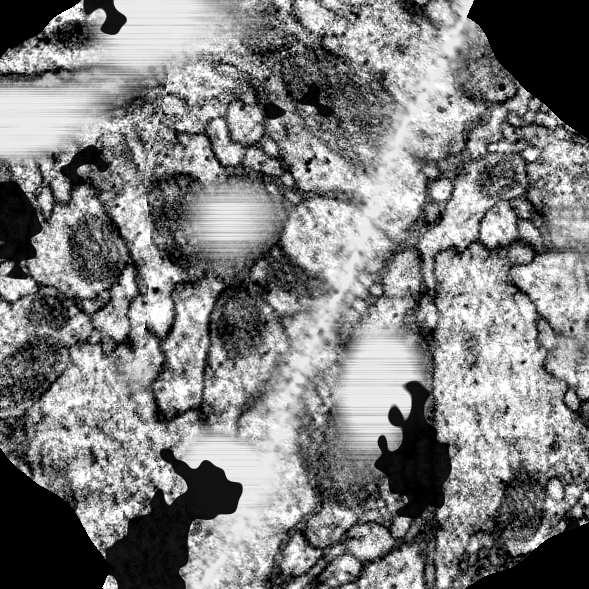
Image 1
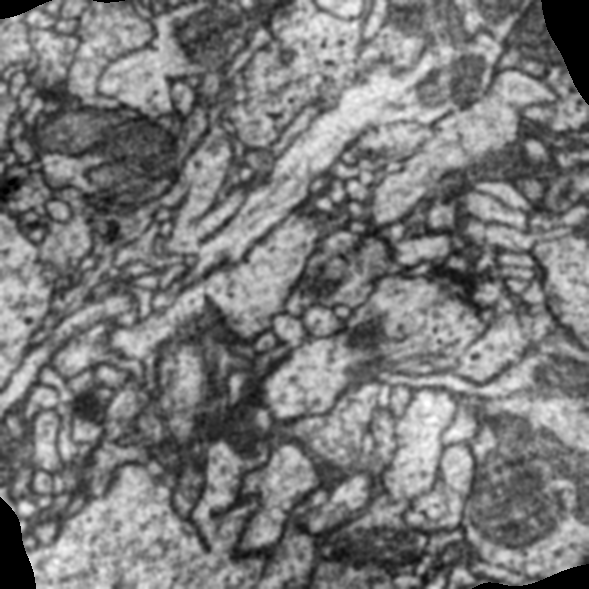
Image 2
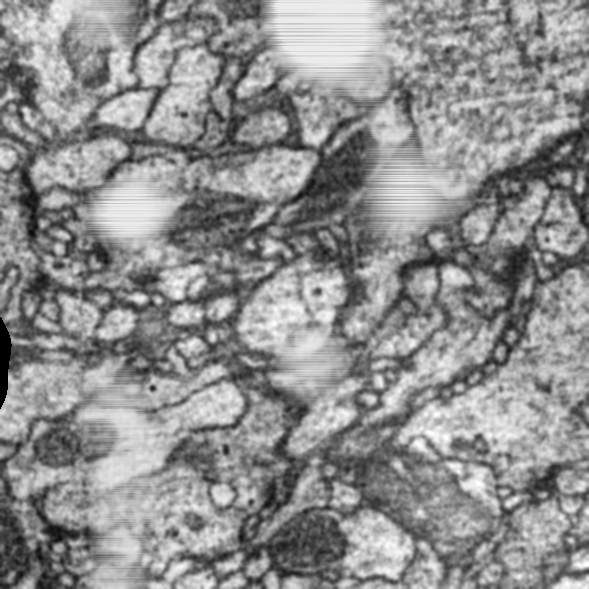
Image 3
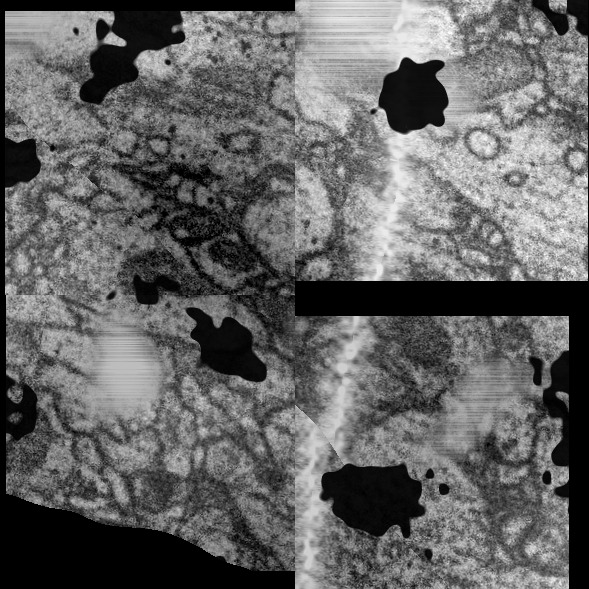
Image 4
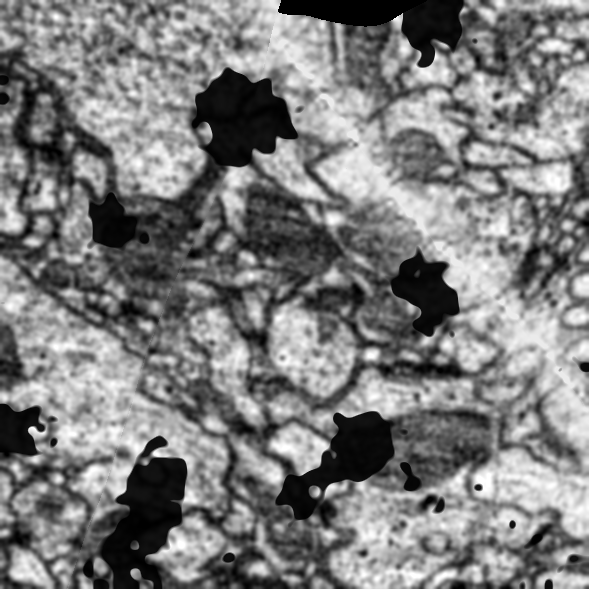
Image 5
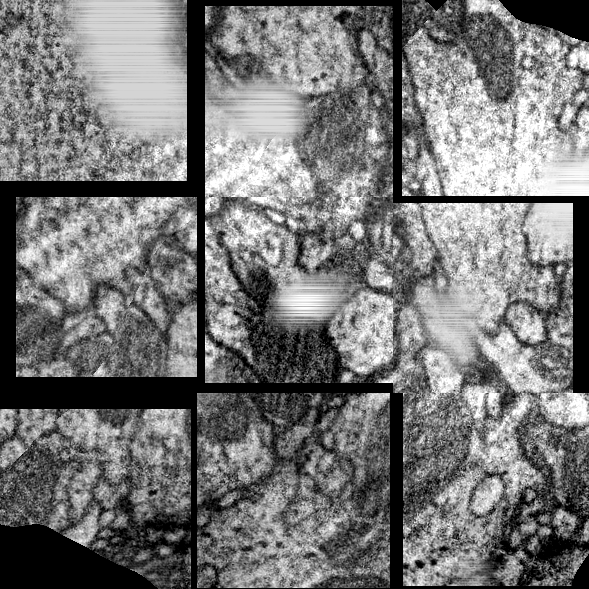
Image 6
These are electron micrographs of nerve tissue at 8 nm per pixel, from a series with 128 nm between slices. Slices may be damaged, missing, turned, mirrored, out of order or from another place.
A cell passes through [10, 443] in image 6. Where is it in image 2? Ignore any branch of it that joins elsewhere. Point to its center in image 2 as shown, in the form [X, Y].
[437, 540]

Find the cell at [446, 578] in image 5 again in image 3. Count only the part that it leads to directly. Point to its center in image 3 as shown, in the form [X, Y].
[202, 582]

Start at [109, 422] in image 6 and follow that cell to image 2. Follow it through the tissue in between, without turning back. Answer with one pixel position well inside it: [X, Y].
[417, 433]

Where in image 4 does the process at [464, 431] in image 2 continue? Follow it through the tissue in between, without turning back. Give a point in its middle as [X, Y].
[77, 347]

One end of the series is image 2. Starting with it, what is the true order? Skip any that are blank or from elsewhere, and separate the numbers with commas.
2, 3, 4, 5, 1, 6

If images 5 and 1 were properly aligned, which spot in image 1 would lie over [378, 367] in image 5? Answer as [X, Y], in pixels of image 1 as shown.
[298, 186]

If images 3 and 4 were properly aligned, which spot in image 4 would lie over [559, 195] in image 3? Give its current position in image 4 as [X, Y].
[516, 444]

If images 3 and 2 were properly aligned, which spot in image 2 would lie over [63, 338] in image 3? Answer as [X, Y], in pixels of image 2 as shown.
[489, 174]

